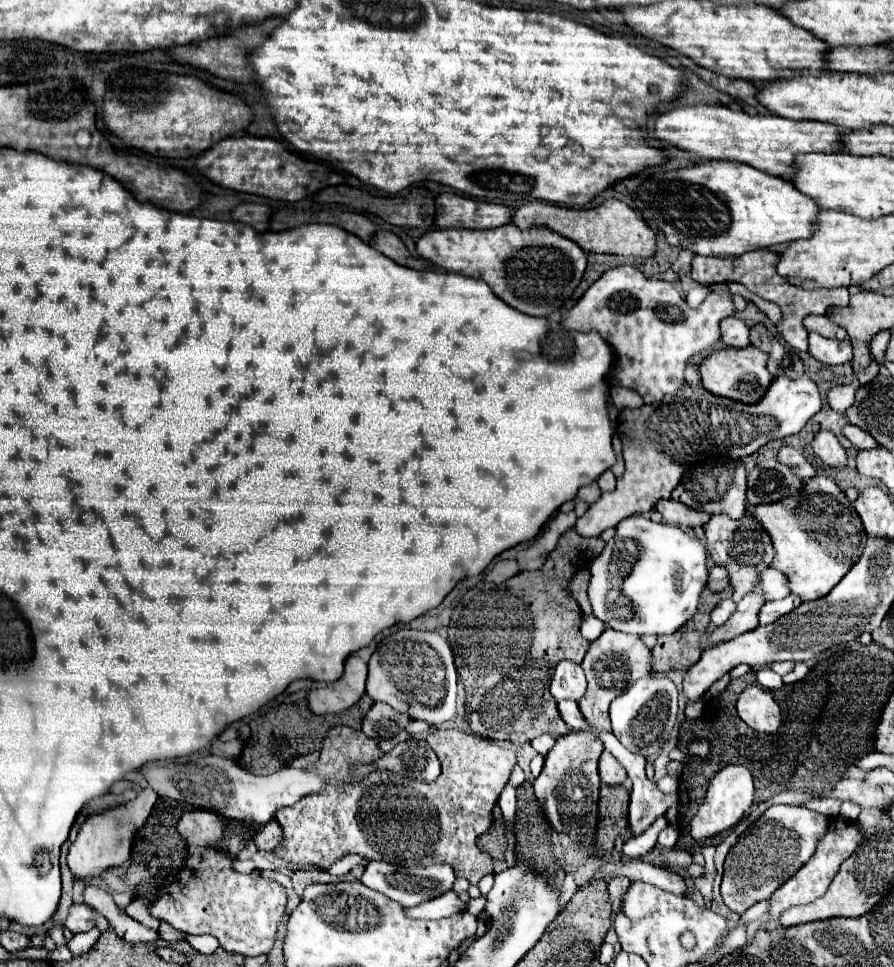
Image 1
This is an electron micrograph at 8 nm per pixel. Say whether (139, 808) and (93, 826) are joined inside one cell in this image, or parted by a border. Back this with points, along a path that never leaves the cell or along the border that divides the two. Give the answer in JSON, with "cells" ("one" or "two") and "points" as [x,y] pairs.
{"cells":"one","points":[[116,820]]}

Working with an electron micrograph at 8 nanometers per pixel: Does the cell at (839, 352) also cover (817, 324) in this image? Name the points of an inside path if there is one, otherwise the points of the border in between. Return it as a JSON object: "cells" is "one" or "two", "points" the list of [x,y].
{"cells":"two","points":[[808,333],[816,332],[817,334],[824,336],[825,338],[832,338],[835,340],[847,340]]}

